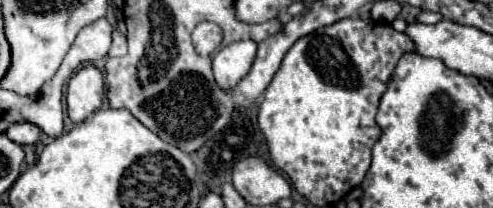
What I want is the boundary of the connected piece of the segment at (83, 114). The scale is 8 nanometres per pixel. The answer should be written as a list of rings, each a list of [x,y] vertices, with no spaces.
[[[85,66],[73,74],[67,86],[67,116],[71,122],[83,122],[103,102],[103,74],[95,66]]]

